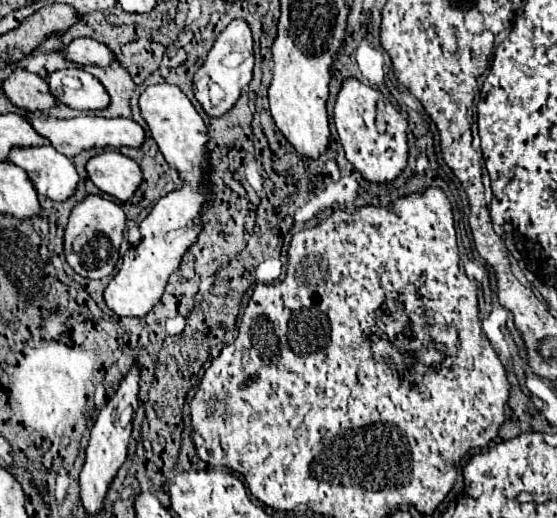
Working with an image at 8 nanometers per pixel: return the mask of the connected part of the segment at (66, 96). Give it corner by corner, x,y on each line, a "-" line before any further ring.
70,67
54,71
48,77
48,85
52,95
72,109
96,111
110,105
110,95
106,95
106,87
102,87
102,83
84,69

